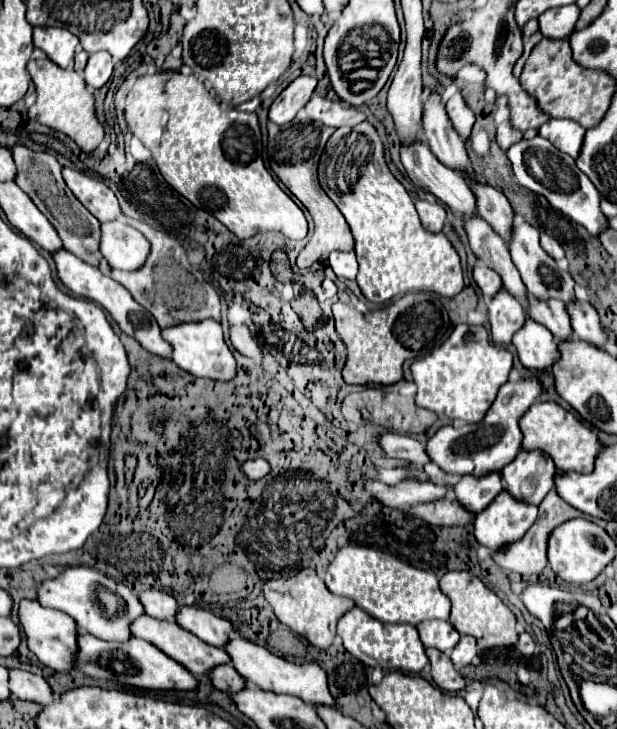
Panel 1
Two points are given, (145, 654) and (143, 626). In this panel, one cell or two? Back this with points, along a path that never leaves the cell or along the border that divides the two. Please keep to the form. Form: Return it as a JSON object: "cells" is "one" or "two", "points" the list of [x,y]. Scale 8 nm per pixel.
{"cells":"two","points":[[133,636],[155,645],[162,653],[165,653],[165,656],[171,657],[174,661],[177,661],[177,664],[183,665],[192,675],[197,676]]}

